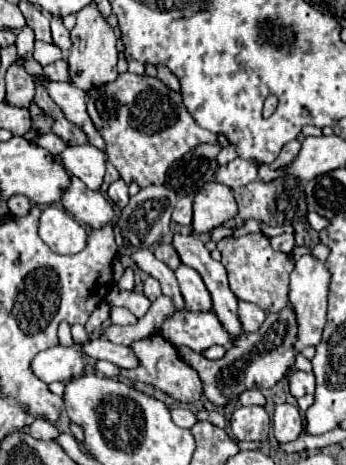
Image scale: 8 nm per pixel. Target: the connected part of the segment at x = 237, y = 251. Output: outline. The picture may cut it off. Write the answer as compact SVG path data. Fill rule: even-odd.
M247 233L241 237L225 237L217 243L221 251L223 267L227 269L229 287L237 299L259 305L265 313L277 313L289 305L289 275L293 271L293 261L281 251L273 251L269 239L263 233Z

